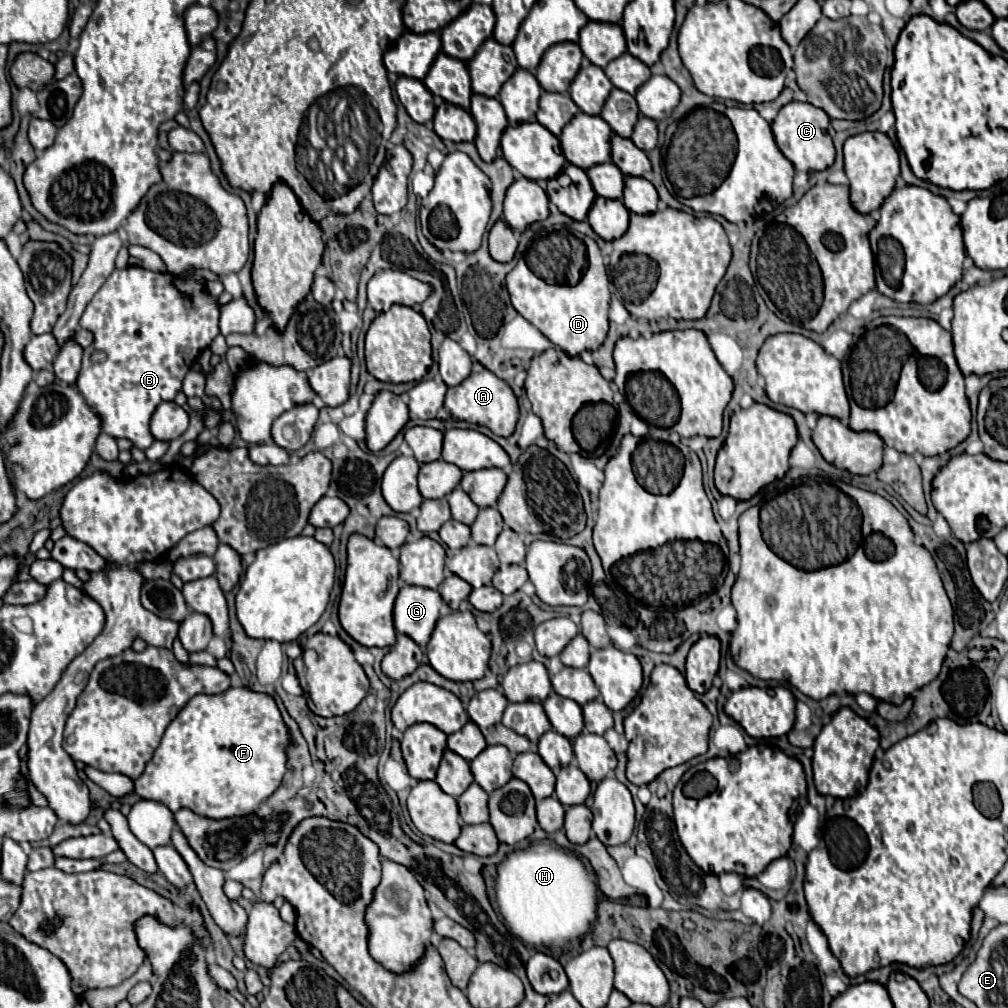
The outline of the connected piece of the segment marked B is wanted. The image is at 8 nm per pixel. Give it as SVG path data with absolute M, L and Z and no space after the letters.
M133 265L115 269L109 275L103 287L87 303L85 313L79 321L83 329L91 329L95 333L91 347L103 349L107 353L107 359L103 363L93 363L89 357L91 347L87 347L83 351L83 365L75 381L77 389L83 393L93 411L101 415L103 431L107 435L113 439L129 439L133 447L141 451L145 451L155 441L149 431L151 415L159 403L175 399L175 395L181 391L181 381L191 369L193 361L205 347L211 345L215 335L219 335L217 307L217 299L213 299L201 283L183 281L177 275L153 273L149 269Z

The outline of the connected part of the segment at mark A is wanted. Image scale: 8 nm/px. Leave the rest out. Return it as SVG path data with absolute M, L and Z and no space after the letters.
M478 362L473 364L471 374L463 383L447 389L445 409L453 419L467 421L471 425L489 427L495 435L501 435L501 437L513 435L519 419L519 405L511 387Z

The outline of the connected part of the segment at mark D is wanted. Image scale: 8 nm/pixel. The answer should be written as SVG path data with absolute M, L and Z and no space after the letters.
M574 231L573 234L584 242L588 255L587 263L589 263L577 285L545 283L541 277L529 271L524 258L519 259L515 269L505 277L505 285L507 285L511 303L517 309L517 313L521 313L529 323L533 323L555 347L575 357L585 349L597 349L607 337L607 329L609 329L607 311L609 311L611 301L611 281L596 242L579 232Z

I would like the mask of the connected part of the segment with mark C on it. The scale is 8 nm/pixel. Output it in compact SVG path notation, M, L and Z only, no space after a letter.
M789 101L787 105L783 105L771 123L777 147L795 165L797 171L823 171L829 165L833 165L835 147L827 133L827 127L829 127L827 113L819 107L813 107L811 103L801 101Z

